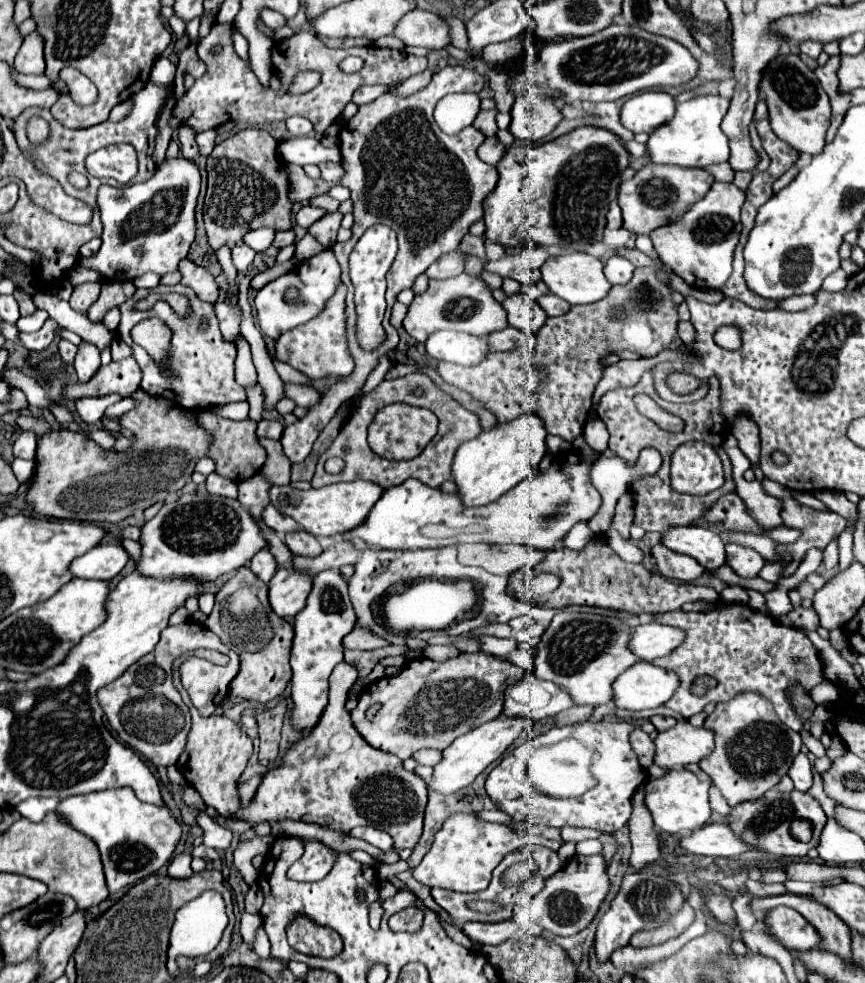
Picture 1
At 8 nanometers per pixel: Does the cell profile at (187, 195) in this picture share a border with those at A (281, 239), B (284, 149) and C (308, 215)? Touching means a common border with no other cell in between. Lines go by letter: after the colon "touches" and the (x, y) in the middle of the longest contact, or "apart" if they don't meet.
A: apart
B: apart
C: apart

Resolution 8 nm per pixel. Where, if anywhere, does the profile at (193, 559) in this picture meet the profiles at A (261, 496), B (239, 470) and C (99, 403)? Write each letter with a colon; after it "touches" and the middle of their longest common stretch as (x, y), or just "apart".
A: touches (249, 511)
B: apart
C: apart

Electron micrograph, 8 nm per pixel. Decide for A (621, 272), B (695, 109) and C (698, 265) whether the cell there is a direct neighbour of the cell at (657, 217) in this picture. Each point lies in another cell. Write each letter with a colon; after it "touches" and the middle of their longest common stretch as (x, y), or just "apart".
A: apart
B: touches (674, 165)
C: touches (685, 211)

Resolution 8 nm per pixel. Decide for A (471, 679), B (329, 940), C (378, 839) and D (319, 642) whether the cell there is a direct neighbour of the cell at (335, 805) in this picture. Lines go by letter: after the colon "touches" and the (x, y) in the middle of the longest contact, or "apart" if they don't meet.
A: touches (369, 743)
B: apart
C: touches (379, 828)
D: touches (328, 697)

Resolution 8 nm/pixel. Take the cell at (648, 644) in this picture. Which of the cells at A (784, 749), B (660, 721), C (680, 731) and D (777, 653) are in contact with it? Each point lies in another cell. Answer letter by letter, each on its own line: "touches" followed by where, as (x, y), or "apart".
A: apart
B: apart
C: apart
D: touches (674, 648)

